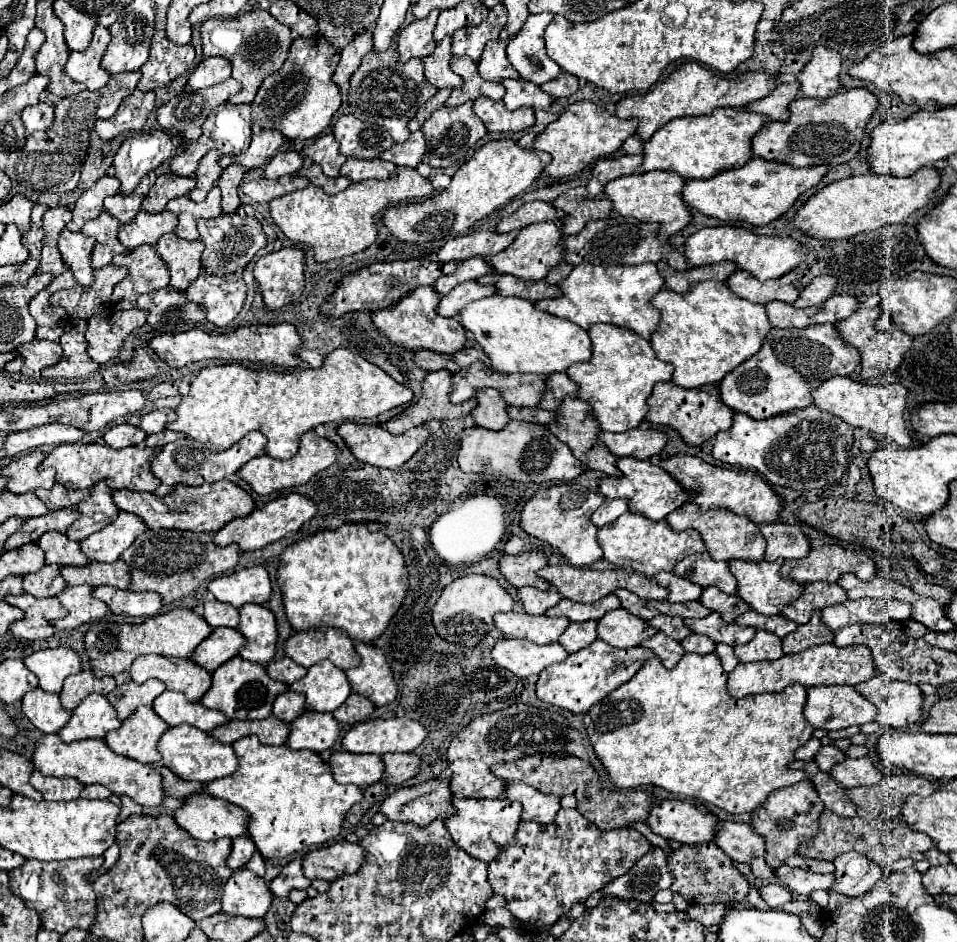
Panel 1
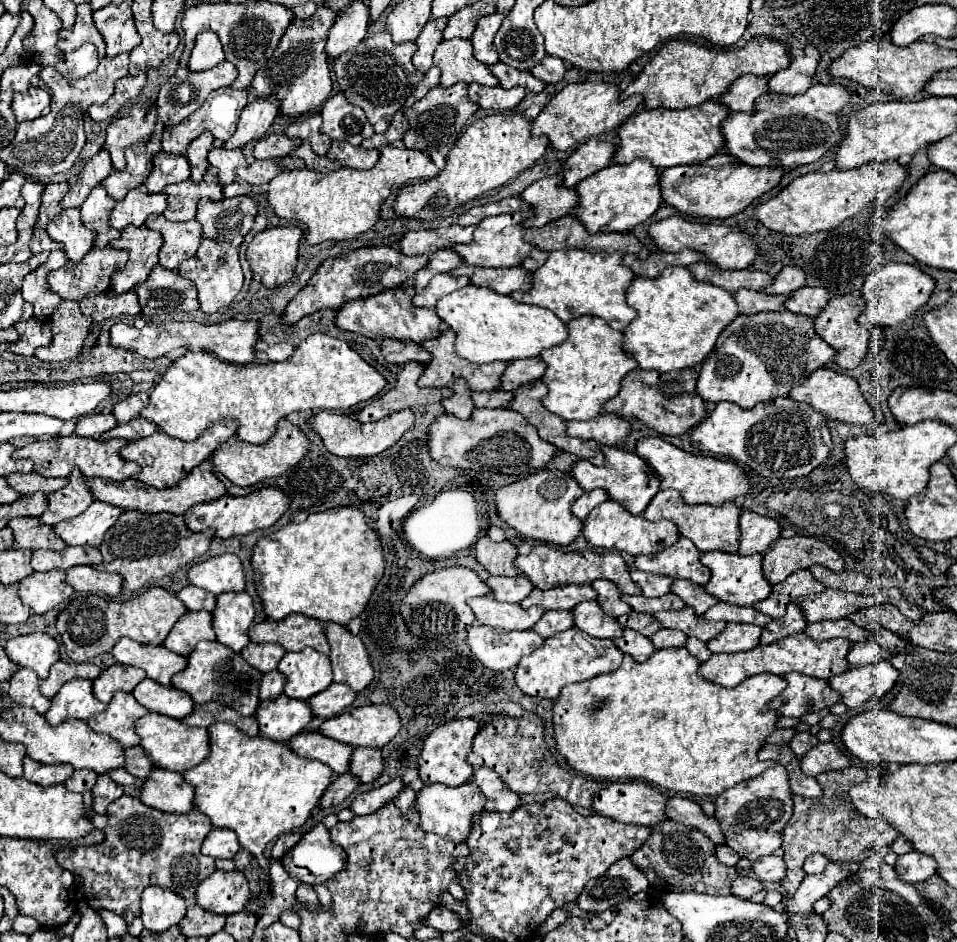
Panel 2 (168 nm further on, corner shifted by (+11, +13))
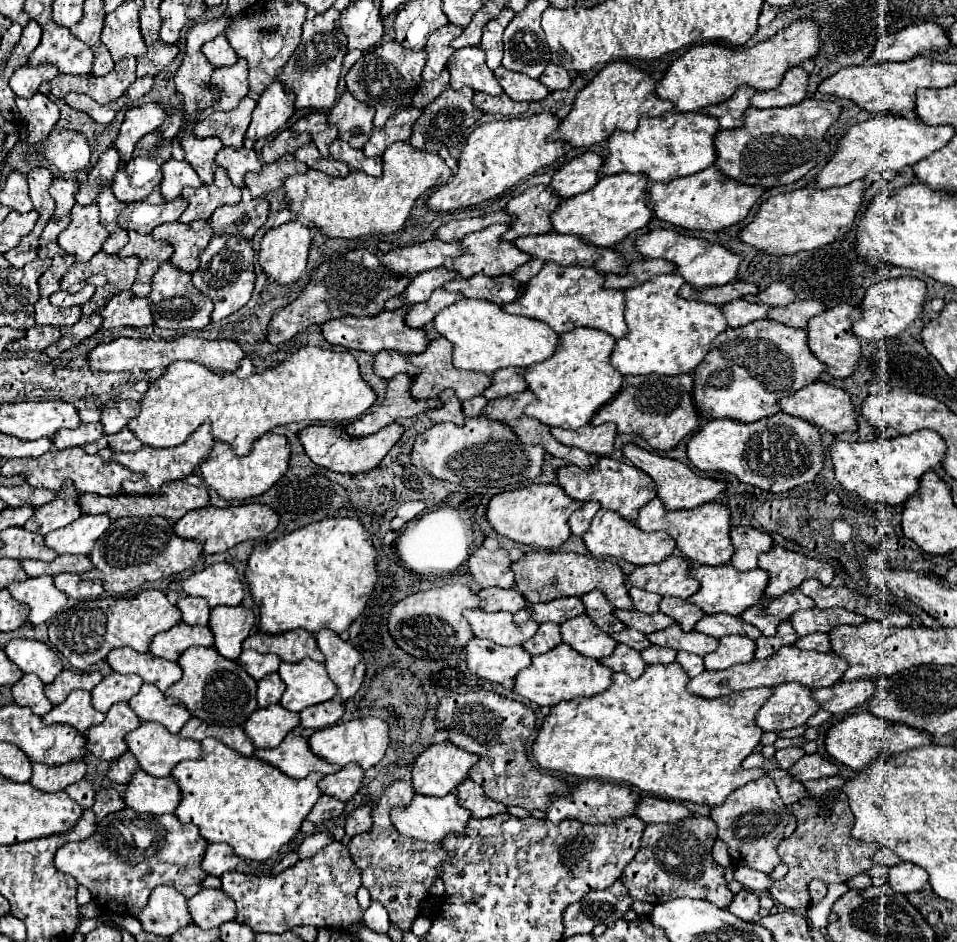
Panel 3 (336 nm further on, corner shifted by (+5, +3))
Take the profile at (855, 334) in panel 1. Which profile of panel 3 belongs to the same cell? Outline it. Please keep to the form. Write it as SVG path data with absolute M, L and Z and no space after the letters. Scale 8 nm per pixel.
M840 304L840 306L834 306L834 308L814 316L808 322L808 328L806 328L806 332L808 332L808 346L810 346L812 354L818 356L818 360L826 362L828 372L834 378L848 378L848 376L852 376L852 372L856 370L856 366L860 362L860 356L862 356L860 338L852 332L852 324L858 318L860 318L860 310L858 308L848 306L848 304Z

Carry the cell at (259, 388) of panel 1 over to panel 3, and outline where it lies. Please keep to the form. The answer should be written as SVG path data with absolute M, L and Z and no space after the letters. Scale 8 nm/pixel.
M304 346L290 358L286 358L276 368L252 374L248 378L238 378L236 374L216 374L196 362L174 362L166 368L166 372L152 382L150 390L142 398L142 410L138 418L130 422L130 430L138 434L138 438L152 448L172 448L186 442L186 438L196 432L204 422L212 422L212 434L228 442L238 456L246 456L254 442L260 440L266 432L276 426L284 426L290 422L346 422L364 414L376 402L376 392L362 378L356 358L350 352L336 352L318 346Z

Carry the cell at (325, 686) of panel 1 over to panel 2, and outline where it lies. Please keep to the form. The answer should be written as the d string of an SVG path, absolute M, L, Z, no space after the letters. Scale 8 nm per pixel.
M306 648L296 654L284 654L278 670L286 676L284 694L296 700L308 700L332 684L328 656Z

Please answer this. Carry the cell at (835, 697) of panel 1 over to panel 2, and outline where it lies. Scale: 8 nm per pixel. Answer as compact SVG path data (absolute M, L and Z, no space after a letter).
M790 672L784 676L788 686L780 692L778 700L770 702L768 708L778 712L778 716L794 716L800 718L808 712L820 712L822 708L830 708L840 702L840 694L834 692L826 680L804 676L798 672Z

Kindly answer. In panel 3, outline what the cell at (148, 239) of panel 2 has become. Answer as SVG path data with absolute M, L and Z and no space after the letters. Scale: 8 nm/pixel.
M128 232L130 242L118 252L120 256L138 256L142 260L136 282L132 284L132 292L136 296L148 296L150 294L150 282L154 272L172 256L172 246L164 240L154 240L152 234L138 234L138 232Z

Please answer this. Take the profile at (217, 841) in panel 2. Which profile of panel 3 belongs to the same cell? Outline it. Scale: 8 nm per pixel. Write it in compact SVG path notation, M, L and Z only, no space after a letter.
M208 844L202 866L212 876L222 876L224 872L236 870L240 858L234 854L234 848L226 844Z

